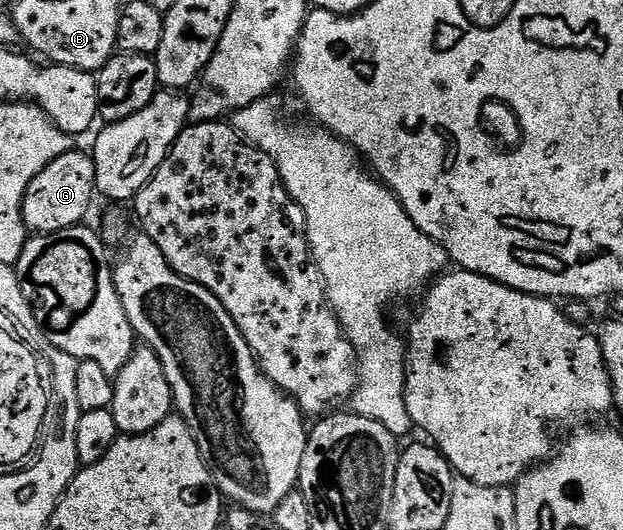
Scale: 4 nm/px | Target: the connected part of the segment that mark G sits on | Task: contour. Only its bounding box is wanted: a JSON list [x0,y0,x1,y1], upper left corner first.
[22,151,96,234]

